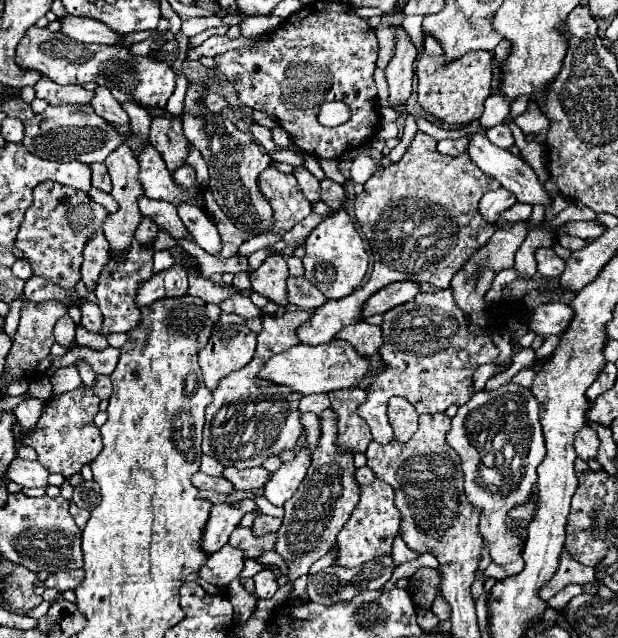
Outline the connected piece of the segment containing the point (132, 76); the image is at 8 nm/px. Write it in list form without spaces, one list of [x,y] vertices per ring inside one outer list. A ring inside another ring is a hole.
[[[30,26],[16,48],[16,64],[26,70],[36,70],[48,76],[56,84],[104,84],[106,88],[118,88],[128,94],[142,108],[166,110],[168,98],[176,88],[174,70],[160,58],[134,56],[130,48],[124,46],[102,46],[102,44],[82,44],[62,32],[50,32],[48,28]]]

